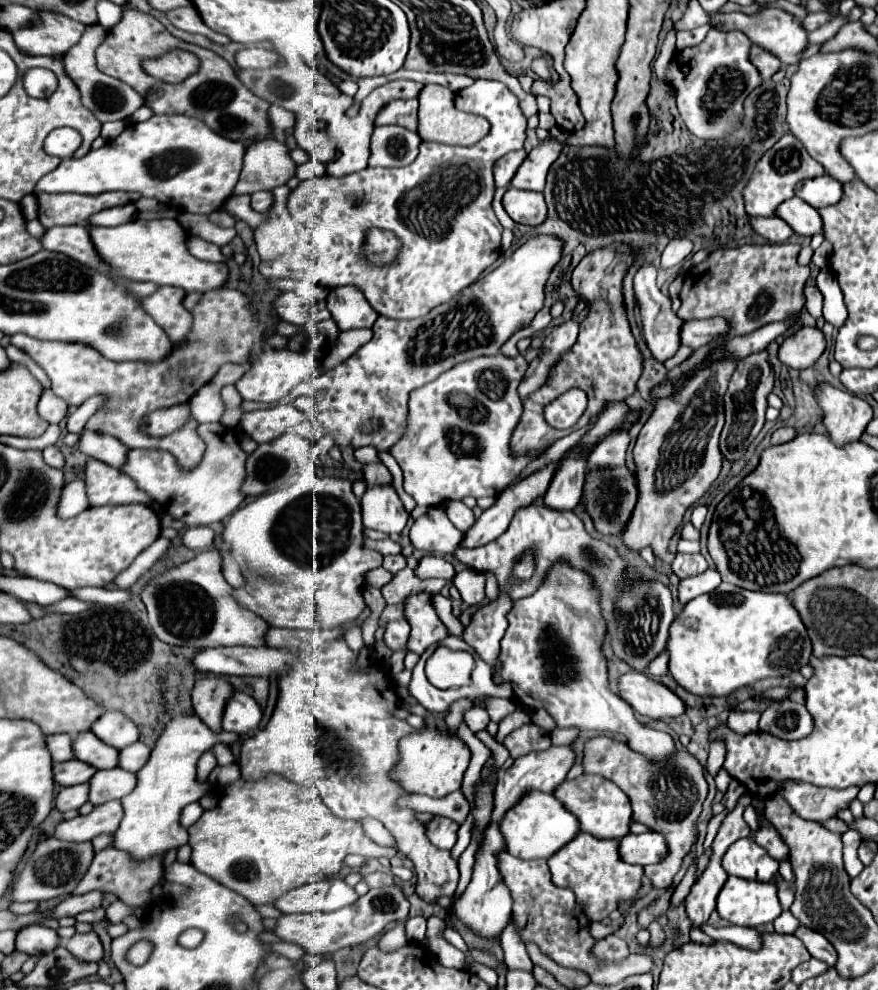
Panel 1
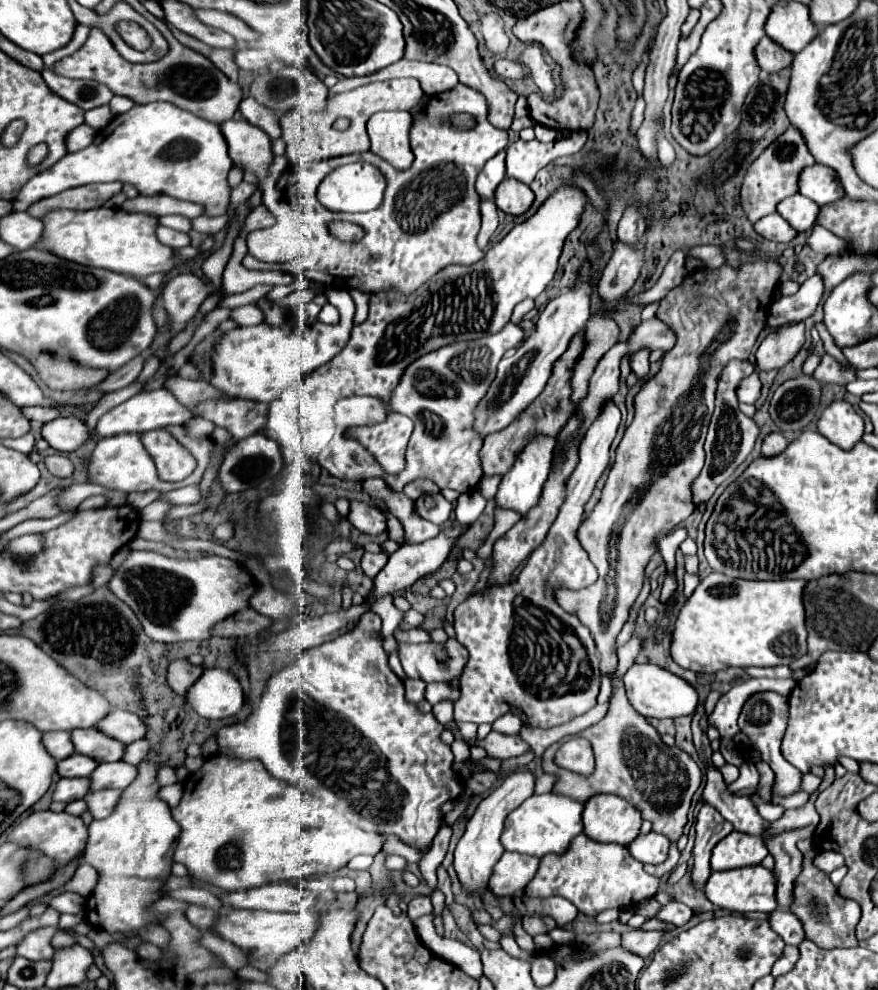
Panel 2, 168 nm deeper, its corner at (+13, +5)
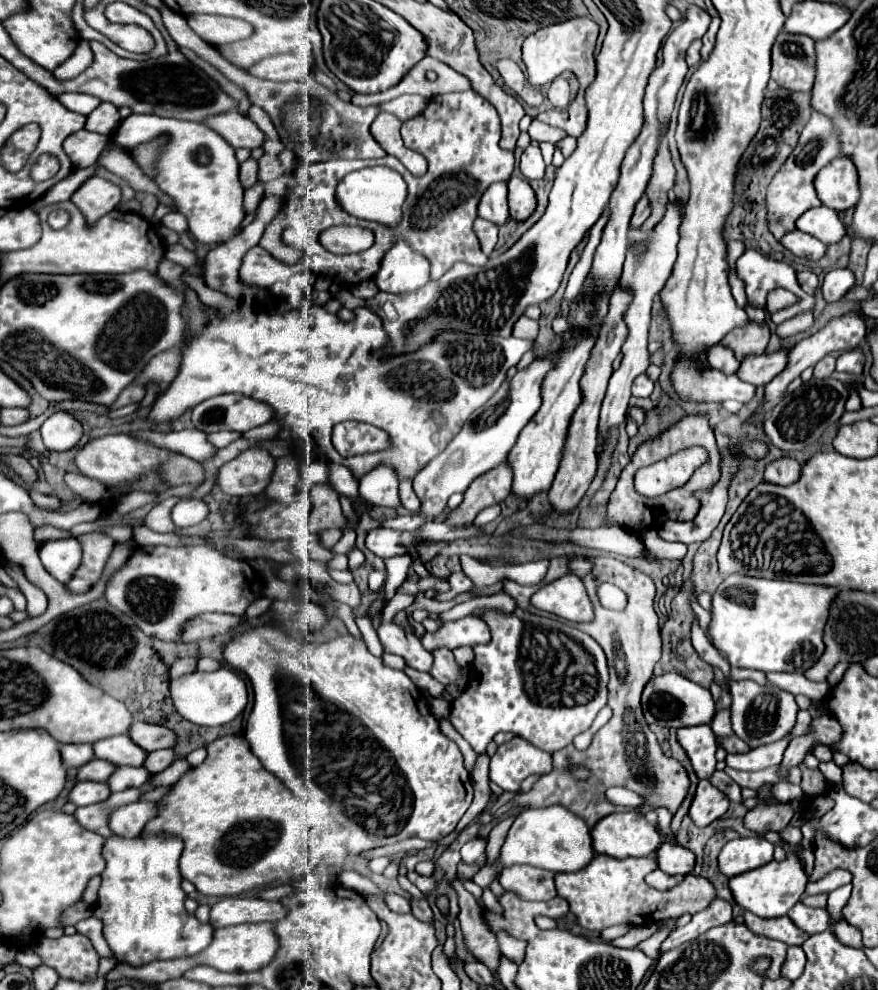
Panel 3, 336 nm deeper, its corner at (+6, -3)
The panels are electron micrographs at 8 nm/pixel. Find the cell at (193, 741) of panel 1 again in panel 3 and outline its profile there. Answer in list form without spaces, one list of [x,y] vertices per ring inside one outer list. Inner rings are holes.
[[[151,833],[149,837],[139,835],[133,839],[111,835],[105,839],[103,859],[107,861],[107,867],[101,873],[99,899],[97,905],[93,907],[93,915],[103,921],[103,937],[109,943],[111,951],[133,967],[157,959],[177,959],[197,955],[213,939],[211,935],[213,927],[207,923],[199,923],[195,915],[189,915],[183,907],[185,893],[181,889],[181,873],[179,873],[181,849],[183,849],[181,837],[169,837],[169,833]]]

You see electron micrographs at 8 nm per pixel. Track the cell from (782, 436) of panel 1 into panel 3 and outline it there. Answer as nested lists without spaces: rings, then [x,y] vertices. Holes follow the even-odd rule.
[[[781,457],[767,465],[763,479],[769,483],[775,483],[775,485],[791,485],[793,481],[797,481],[799,471],[801,471],[801,465],[795,459]]]

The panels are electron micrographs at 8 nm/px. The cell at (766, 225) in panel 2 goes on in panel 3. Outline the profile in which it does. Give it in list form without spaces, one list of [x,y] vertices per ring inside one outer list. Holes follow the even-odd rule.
[[[797,229],[789,231],[785,237],[781,237],[781,245],[785,249],[789,249],[791,253],[795,253],[799,257],[813,259],[813,261],[821,259],[825,255],[825,251],[827,251],[827,247],[819,239],[807,235],[803,231],[797,231]]]

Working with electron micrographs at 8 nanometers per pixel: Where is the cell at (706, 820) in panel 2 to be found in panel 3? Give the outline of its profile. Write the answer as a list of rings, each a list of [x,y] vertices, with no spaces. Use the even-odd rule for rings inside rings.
[[[701,779],[689,809],[693,823],[697,827],[707,827],[719,817],[723,817],[727,809],[729,809],[729,797],[723,791],[719,791],[715,785],[711,785],[709,781]]]

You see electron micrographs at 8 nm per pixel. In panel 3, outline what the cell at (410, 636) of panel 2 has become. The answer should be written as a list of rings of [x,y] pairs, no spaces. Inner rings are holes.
[[[439,647],[439,649],[433,651],[433,657],[435,657],[435,663],[430,670],[432,677],[443,685],[459,683],[461,689],[463,689],[465,687],[465,677],[463,677],[461,667],[457,665],[453,653],[447,647]]]

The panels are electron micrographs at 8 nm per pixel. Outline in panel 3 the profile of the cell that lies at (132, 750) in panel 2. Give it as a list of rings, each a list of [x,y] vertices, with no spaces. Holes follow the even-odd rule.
[[[159,749],[159,751],[151,751],[147,753],[147,759],[143,763],[143,767],[155,775],[155,773],[161,773],[163,769],[167,769],[171,763],[173,763],[175,755],[173,755],[173,749]]]

